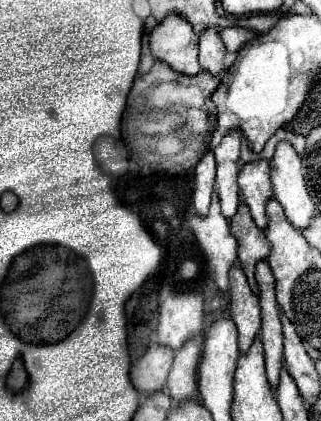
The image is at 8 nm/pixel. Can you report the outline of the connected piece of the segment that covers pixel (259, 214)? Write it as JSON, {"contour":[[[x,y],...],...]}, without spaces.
{"contour":[[[251,161],[245,163],[237,175],[237,183],[243,195],[243,201],[251,209],[251,217],[257,227],[265,229],[265,201],[273,197],[271,181],[269,181],[269,163],[267,161]]]}

